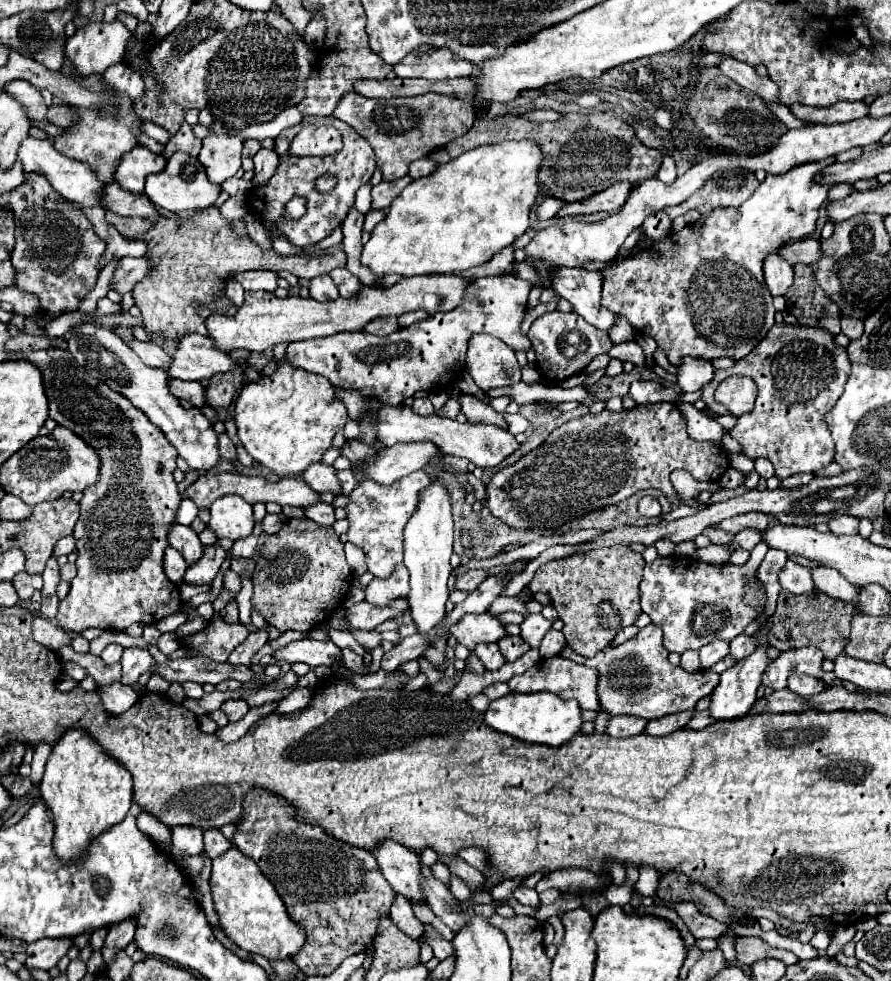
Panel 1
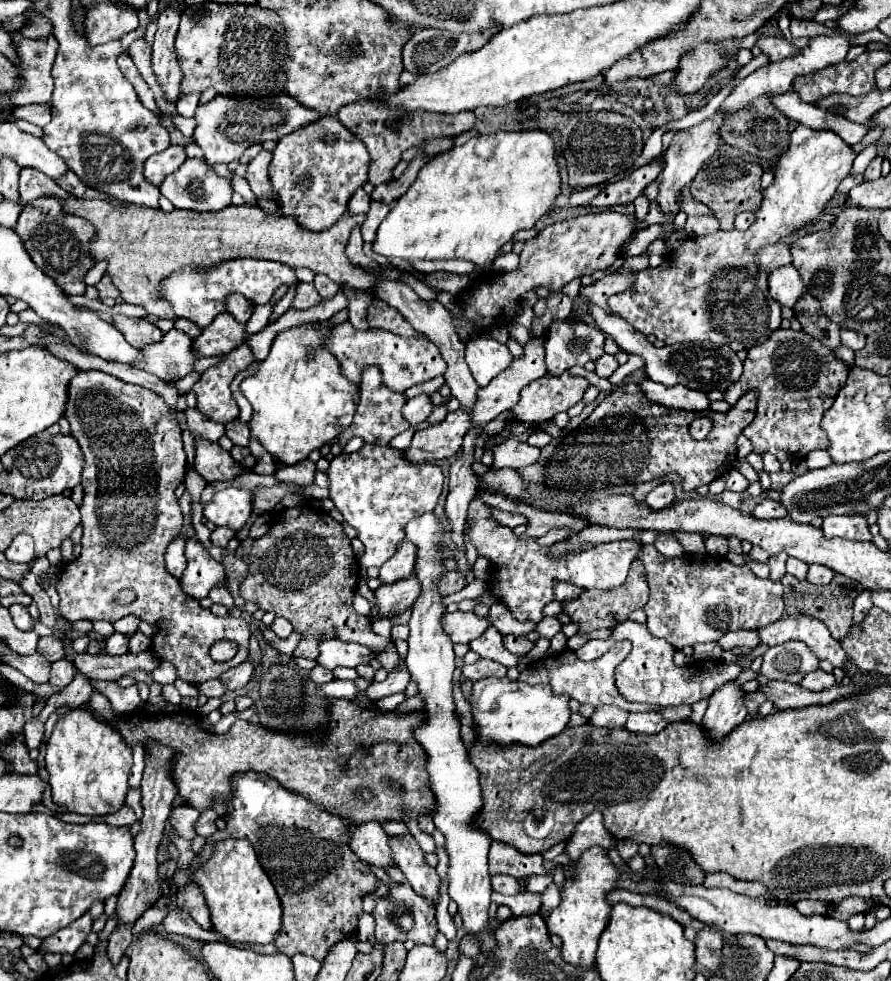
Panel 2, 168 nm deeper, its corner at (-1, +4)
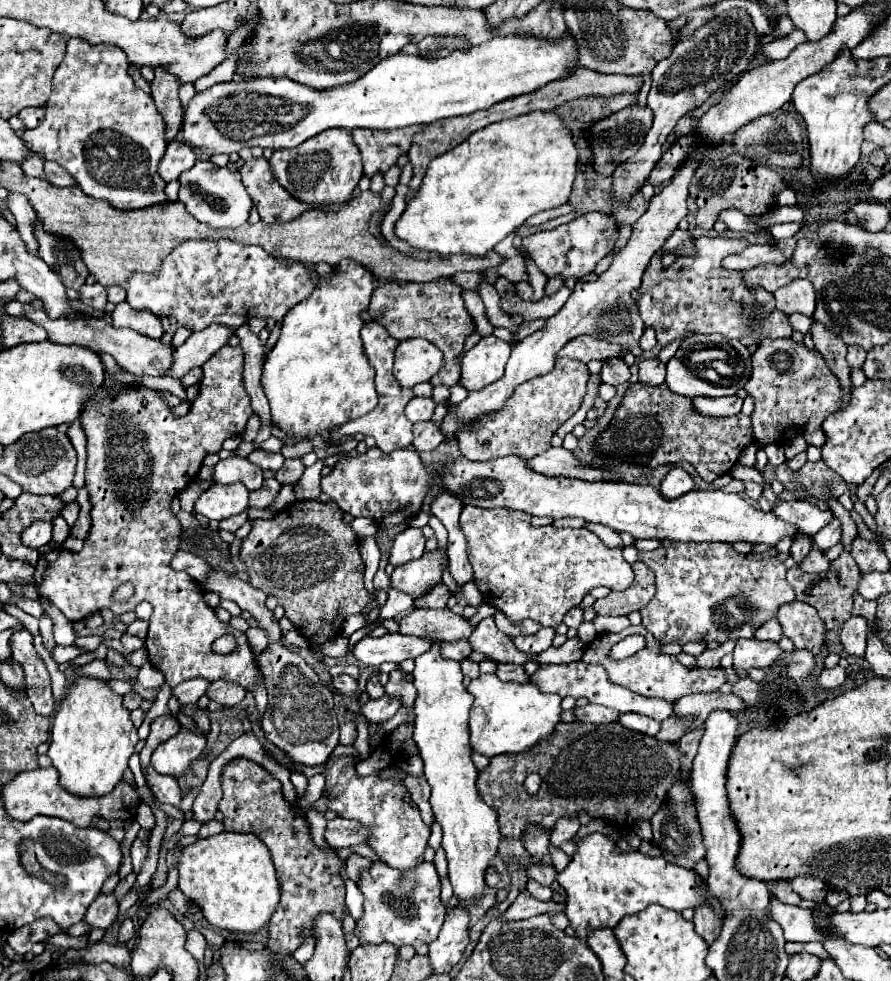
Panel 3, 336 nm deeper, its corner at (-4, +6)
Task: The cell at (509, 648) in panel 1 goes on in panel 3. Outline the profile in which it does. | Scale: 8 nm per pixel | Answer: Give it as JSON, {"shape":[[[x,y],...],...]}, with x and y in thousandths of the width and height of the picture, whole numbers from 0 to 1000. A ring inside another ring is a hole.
{"shape":[[[607,640],[603,646],[580,648],[576,652],[576,656],[580,659],[580,663],[585,663],[589,667],[603,667],[603,665],[614,663],[618,659],[621,650],[623,650],[623,640]]]}

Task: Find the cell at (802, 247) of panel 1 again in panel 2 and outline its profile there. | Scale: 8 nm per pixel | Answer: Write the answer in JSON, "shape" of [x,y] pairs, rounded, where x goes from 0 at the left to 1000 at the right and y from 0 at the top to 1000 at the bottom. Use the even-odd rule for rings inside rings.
{"shape":[[[871,247],[871,249],[857,251],[851,257],[851,271],[857,277],[864,277],[864,275],[875,273],[875,271],[882,271],[882,269],[889,269],[887,249],[882,249],[882,247]]]}

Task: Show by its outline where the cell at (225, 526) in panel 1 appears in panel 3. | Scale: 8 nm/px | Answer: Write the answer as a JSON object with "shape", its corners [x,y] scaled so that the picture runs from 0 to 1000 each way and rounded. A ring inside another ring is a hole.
{"shape":[[[237,493],[219,512],[219,522],[235,530],[253,530],[277,520],[279,502],[273,493]]]}

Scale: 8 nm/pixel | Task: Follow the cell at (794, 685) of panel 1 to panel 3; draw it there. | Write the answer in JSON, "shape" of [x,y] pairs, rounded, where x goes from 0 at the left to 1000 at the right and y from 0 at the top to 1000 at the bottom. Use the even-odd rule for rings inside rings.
{"shape":[[[944,679],[926,681],[917,693],[919,693],[921,701],[928,701],[928,703],[942,701],[948,695],[948,681],[944,681]]]}

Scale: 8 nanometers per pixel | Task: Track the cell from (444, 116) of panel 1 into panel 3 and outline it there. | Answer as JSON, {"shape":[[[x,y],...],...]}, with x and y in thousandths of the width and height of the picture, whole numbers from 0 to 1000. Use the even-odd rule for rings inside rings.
{"shape":[[[475,128],[448,130],[439,135],[421,135],[410,130],[396,133],[394,139],[405,153],[410,177],[416,181],[425,173],[434,175],[450,157],[457,157],[461,149],[461,141],[470,133],[475,133]]]}

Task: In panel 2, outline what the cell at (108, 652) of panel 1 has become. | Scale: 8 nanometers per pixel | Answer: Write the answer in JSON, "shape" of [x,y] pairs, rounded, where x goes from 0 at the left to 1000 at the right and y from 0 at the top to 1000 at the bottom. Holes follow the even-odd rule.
{"shape":[[[126,646],[123,650],[119,650],[119,667],[141,667],[144,665],[144,650],[139,646]]]}

